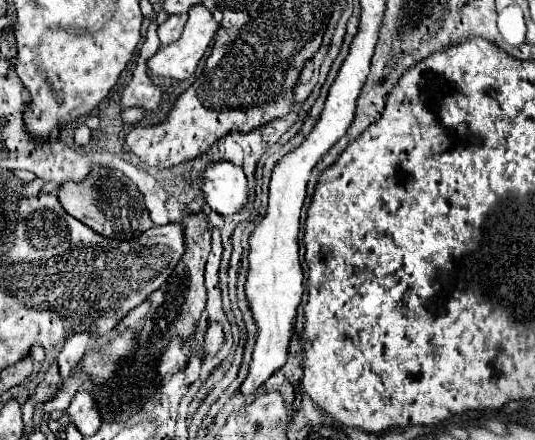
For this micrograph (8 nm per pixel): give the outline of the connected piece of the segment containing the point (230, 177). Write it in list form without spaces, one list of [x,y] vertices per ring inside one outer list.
[[[230,161],[212,163],[204,171],[206,203],[220,215],[234,215],[248,203],[248,179],[242,167]]]

